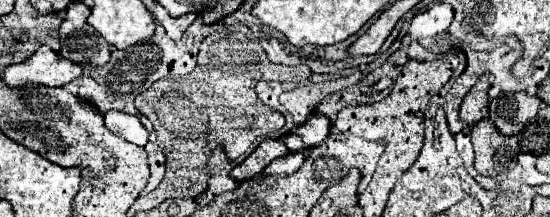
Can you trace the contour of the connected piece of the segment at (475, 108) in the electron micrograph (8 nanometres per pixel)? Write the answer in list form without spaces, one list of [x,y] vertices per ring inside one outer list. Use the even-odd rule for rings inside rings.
[[[483,74],[477,84],[467,92],[461,104],[461,120],[467,124],[475,124],[483,118],[487,118],[487,108],[489,108],[489,78]]]

